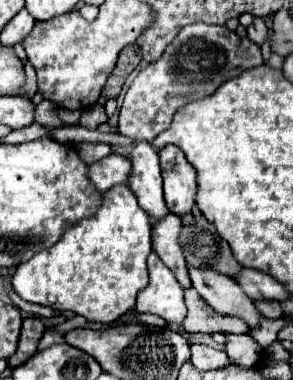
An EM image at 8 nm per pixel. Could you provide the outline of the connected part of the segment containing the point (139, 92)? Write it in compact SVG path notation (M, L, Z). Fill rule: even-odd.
M186 25L168 45L164 55L142 69L130 83L120 109L118 131L134 141L152 141L158 133L170 127L172 115L184 103L212 95L212 91L216 91L224 81L262 63L260 47L248 37L238 37L224 25Z

